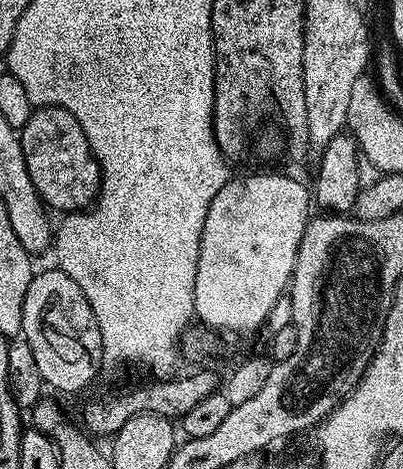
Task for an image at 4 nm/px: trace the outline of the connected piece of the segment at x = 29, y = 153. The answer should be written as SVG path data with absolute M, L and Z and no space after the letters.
M60 105L36 108L29 123L23 125L19 142L25 155L25 167L29 167L29 179L33 179L33 185L43 196L44 205L69 214L86 210L98 197L99 164L85 139L85 131L81 131L81 123L77 123L69 111Z

